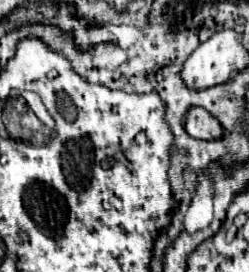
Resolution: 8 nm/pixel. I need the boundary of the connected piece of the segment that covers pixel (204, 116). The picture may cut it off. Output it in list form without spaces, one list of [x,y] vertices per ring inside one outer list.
[[[202,107],[188,109],[184,127],[186,127],[188,135],[192,135],[196,139],[212,141],[212,139],[224,137],[224,127],[220,127],[220,123],[216,123],[216,119],[212,119],[212,115],[208,115],[208,111],[204,111]]]

